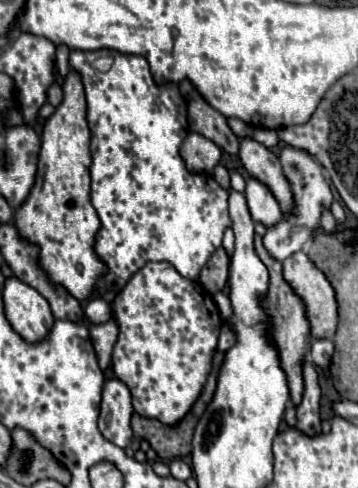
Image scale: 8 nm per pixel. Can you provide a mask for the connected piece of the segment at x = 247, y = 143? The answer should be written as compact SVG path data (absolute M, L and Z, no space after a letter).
M243 137L241 147L239 147L239 159L241 159L243 167L249 171L249 175L253 175L261 183L269 185L269 189L277 197L283 213L293 207L289 181L283 177L281 163L271 149L253 141L251 137Z

